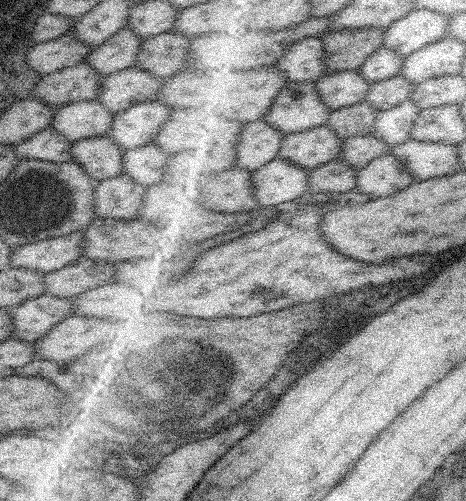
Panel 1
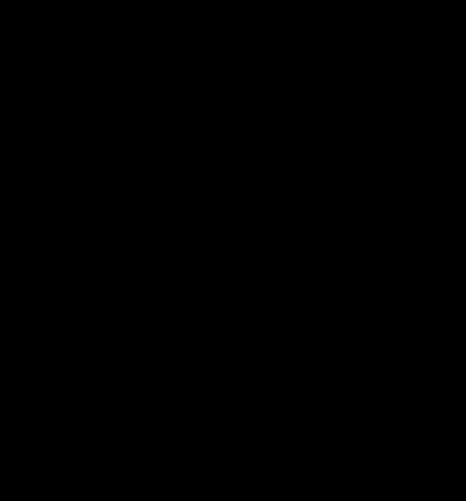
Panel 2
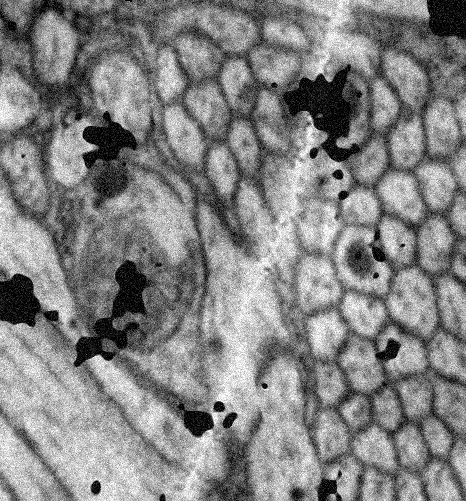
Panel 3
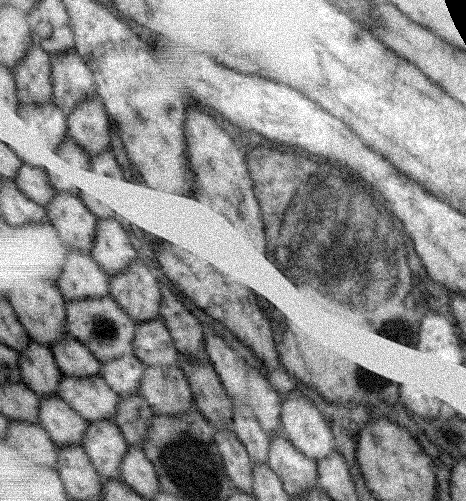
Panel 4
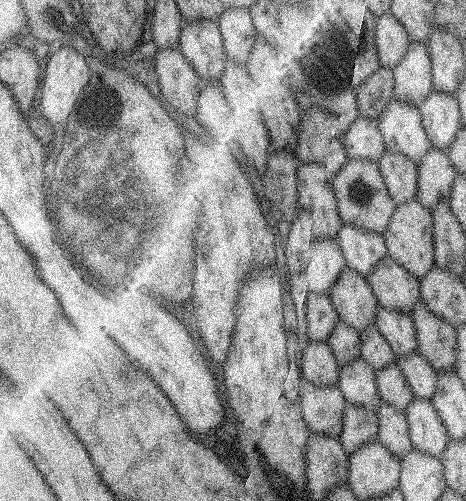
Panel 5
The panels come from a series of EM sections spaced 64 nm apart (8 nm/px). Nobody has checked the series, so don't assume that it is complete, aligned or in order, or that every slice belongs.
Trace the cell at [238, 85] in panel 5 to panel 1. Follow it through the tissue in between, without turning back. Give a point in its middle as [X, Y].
[69, 282]

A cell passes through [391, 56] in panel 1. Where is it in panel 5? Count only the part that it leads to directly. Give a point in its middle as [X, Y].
[421, 377]

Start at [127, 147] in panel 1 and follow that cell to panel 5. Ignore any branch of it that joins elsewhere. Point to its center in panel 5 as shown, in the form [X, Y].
[400, 127]

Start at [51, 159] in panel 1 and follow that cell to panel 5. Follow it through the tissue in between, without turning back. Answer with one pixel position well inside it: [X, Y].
[392, 41]

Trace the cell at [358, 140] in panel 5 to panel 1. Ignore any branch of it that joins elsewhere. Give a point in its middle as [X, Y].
[146, 165]

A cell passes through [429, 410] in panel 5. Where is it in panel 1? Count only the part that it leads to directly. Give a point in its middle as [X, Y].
[446, 57]

